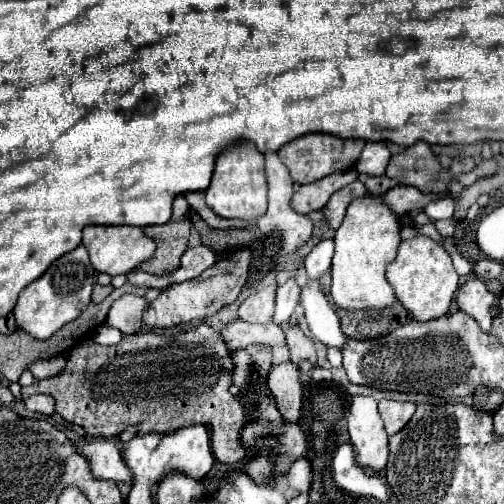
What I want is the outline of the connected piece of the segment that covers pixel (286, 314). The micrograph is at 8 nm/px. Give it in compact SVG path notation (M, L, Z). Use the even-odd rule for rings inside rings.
M288 280L284 286L278 288L278 296L276 296L276 312L274 312L274 322L276 324L284 324L288 322L288 318L292 316L296 302L298 302L298 284L294 280Z

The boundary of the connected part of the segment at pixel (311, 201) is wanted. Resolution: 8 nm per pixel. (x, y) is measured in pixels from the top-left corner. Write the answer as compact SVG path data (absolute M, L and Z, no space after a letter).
M350 168L344 172L334 172L330 176L324 176L322 180L316 180L312 184L300 186L292 198L292 206L300 214L310 214L316 210L322 210L324 204L330 200L330 196L338 190L338 186L346 186L358 178L358 170Z

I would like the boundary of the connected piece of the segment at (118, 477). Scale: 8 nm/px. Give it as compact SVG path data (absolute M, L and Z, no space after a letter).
M100 440L100 458L86 458L92 468L92 478L96 480L114 480L126 486L134 484L134 476L124 464L116 444L112 440Z

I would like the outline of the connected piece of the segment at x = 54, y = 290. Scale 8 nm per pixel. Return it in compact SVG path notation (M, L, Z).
M78 246L76 250L64 254L58 258L36 282L28 284L14 306L14 318L20 330L28 332L30 336L36 336L38 340L46 340L56 330L60 330L64 324L76 320L76 316L88 306L90 294L94 286L94 268L88 260L88 252L84 246Z

